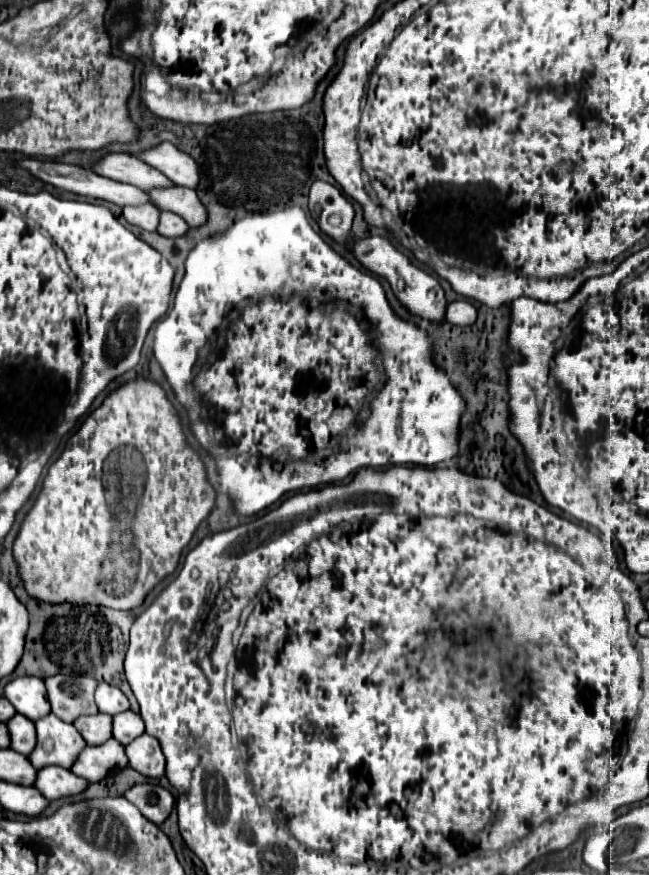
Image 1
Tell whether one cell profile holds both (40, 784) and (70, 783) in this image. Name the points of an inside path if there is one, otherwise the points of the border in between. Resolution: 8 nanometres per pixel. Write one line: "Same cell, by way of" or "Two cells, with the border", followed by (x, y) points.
Same cell, by way of (55, 785)

